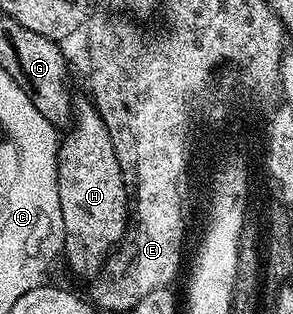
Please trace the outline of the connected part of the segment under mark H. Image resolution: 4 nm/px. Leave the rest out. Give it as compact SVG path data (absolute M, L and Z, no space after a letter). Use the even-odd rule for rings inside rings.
M91 100L75 102L72 119L60 143L58 199L62 203L63 260L76 277L91 279L125 240L130 228L130 190L102 115Z

